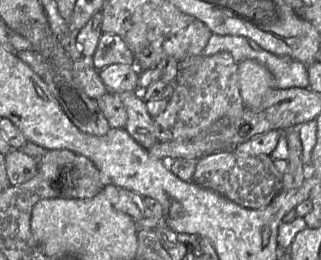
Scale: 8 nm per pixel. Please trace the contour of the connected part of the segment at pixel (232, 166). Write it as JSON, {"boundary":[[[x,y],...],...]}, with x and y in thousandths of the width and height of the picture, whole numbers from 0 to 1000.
{"boundary":[[[726,581],[617,612],[601,700],[773,804],[826,800],[882,731],[882,669],[857,642],[841,596],[738,600]]]}

